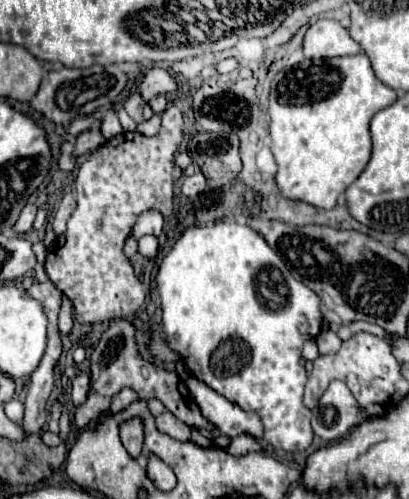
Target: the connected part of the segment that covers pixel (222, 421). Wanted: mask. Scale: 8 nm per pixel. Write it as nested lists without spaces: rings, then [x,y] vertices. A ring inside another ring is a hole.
[[[195,377],[185,379],[185,385],[199,403],[203,415],[227,437],[235,437],[241,433],[247,433],[251,437],[263,435],[263,423],[255,413],[243,411],[239,405],[227,401],[223,395],[215,393],[211,387],[207,387]]]

